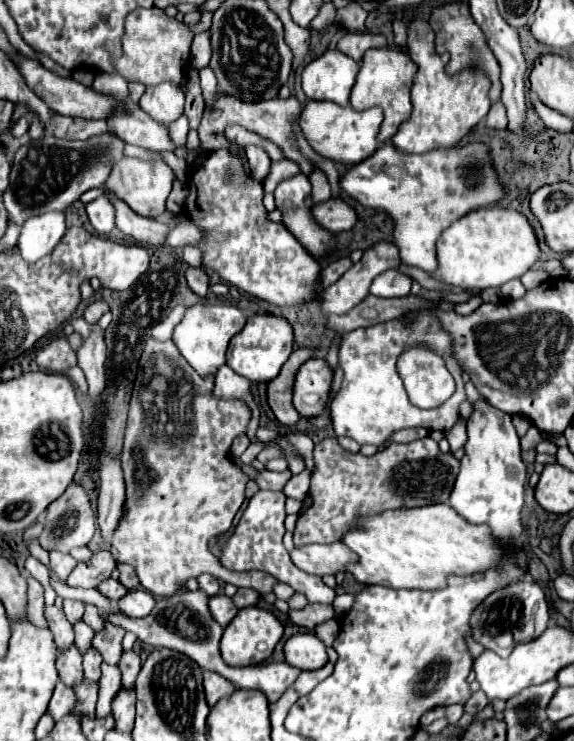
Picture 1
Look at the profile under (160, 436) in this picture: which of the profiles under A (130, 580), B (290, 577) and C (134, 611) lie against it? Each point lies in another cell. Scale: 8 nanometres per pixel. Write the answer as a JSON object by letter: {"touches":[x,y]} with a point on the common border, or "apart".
{"A":{"touches":[135,571]},"B":{"touches":[246,570]},"C":{"touches":[149,592]}}

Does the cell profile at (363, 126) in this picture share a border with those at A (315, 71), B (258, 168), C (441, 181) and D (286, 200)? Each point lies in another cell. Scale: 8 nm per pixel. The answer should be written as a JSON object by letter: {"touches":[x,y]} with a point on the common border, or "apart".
{"A":{"touches":[330,101]},"B":"apart","C":{"touches":[367,157]},"D":"apart"}

